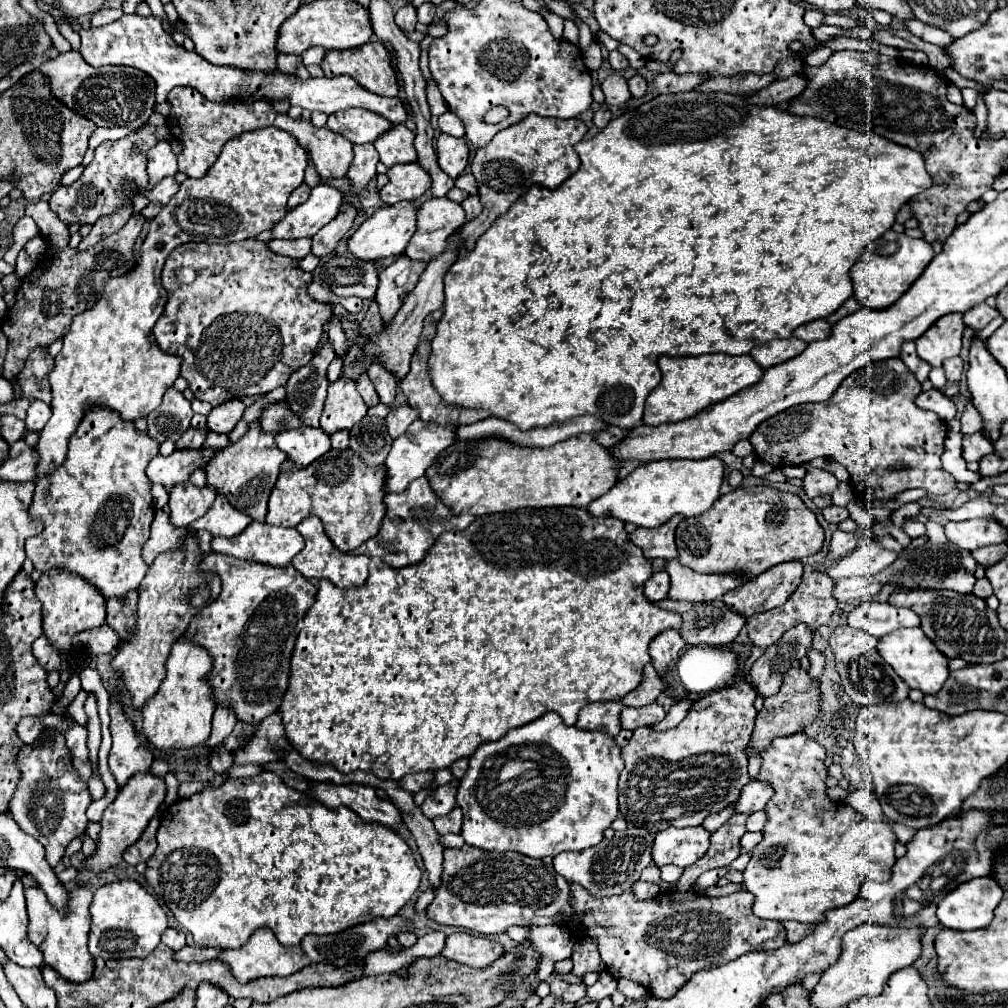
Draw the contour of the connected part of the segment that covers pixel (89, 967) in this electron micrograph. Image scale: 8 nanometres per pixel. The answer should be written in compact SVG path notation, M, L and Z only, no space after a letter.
M31 887L25 891L27 913L29 913L29 939L43 951L45 965L53 967L61 977L73 983L89 981L93 975L93 957L87 949L87 933L89 933L89 903L93 891L85 887L77 887L69 891L69 901L65 909L55 909L45 891L41 887Z

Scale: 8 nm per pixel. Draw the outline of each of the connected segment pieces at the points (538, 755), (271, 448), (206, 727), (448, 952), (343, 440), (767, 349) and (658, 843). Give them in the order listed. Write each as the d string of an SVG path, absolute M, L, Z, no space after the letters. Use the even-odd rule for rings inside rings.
M549 711L545 715L541 715L539 719L531 721L529 725L523 725L523 727L517 727L517 729L511 729L509 733L505 733L505 737L497 739L497 741L485 741L469 759L469 769L461 781L461 787L459 787L459 793L457 793L457 805L461 807L463 811L463 829L461 829L461 835L465 839L467 845L471 847L479 847L479 849L485 849L485 851L497 851L497 853L505 853L505 851L517 851L521 855L527 855L527 857L533 857L533 859L543 859L543 857L555 857L559 855L561 851L583 851L587 847L593 847L597 845L601 839L603 839L603 831L615 821L615 817L619 815L619 807L617 807L617 781L619 781L619 773L623 771L625 763L621 759L621 747L615 743L615 739L611 735L605 735L603 731L583 731L583 729L577 729L577 727L567 727L563 723L563 719ZM511 755L527 755L527 761L521 761L525 763L521 769L525 769L523 773L527 771L535 771L539 767L539 775L533 777L533 779L523 779L523 773L517 777L517 779L511 779L511 781L505 781L501 783L499 781L499 775L501 775L501 769L505 767L507 761L517 761L517 759L511 759Z
M255 419L253 423L249 423L247 433L235 445L229 445L215 453L211 463L205 467L207 485L213 485L219 493L229 495L233 507L245 511L257 521L265 521L269 493L279 477L281 463L287 459L287 453L279 451L279 447L275 445L275 435L277 433L263 431L259 419Z
M181 635L171 647L165 669L167 675L159 691L143 705L143 733L147 743L161 751L189 749L207 741L211 731L211 717L215 711L215 697L209 683L209 671L213 669L211 655L205 647Z
M453 933L447 937L441 955L475 969L485 969L503 953L505 953L503 945L489 937L471 935L471 933Z
M341 429L331 435L331 443L335 449L345 449L349 447L349 429Z
M789 337L789 339L781 339L781 341L769 341L763 345L753 347L751 357L763 367L769 369L781 361L787 361L791 357L797 357L799 353L803 353L803 349L807 347L805 341L797 339L797 337Z
M667 827L657 833L653 843L653 863L657 867L677 865L689 867L701 859L709 847L709 831L703 827L673 829Z

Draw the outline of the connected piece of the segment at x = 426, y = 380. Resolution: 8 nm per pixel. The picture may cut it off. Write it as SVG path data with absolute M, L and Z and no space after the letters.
M429 341L419 343L417 349L415 349L415 353L413 353L413 357L411 357L411 371L401 381L401 389L407 395L409 405L413 405L415 409L419 409L419 419L421 421L429 421L429 423L439 423L439 425L447 425L447 423L469 425L469 423L487 419L491 415L489 411L473 411L473 409L465 409L465 407L455 407L455 405L449 405L449 403L445 403L441 399L441 395L437 393L437 389L433 387L431 377L429 377L429 363L427 363L429 357L431 357L431 343Z

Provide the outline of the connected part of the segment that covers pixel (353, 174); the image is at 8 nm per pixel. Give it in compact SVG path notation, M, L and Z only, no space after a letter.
M355 145L355 159L349 167L347 179L353 183L353 191L361 191L371 177L375 177L375 165L379 163L379 155L373 145Z

